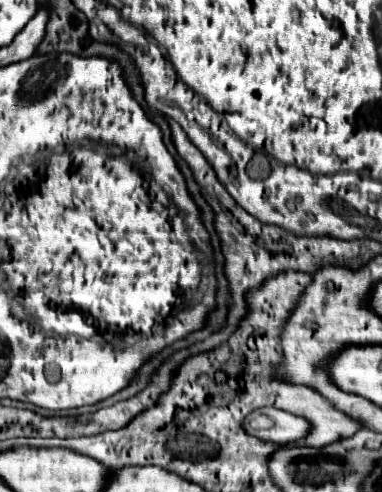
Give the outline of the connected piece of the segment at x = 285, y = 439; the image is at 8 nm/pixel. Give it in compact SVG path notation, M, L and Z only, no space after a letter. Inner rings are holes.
M274 407L256 409L256 411L252 413L252 417L248 417L248 419L242 423L242 427L244 427L246 431L250 431L252 435L256 435L258 439L272 441L272 443L278 443L278 445L290 445L290 443L294 443L294 441L302 439L302 437L308 433L308 429L310 429L310 423L308 423L306 419L302 419L302 417L296 417L296 415L290 415L290 413L286 413L286 411L280 411L280 409L274 409ZM254 415L264 415L264 417L268 417L268 419L272 421L272 427L266 427L266 429L250 429L250 427L248 427L248 421L250 421Z

